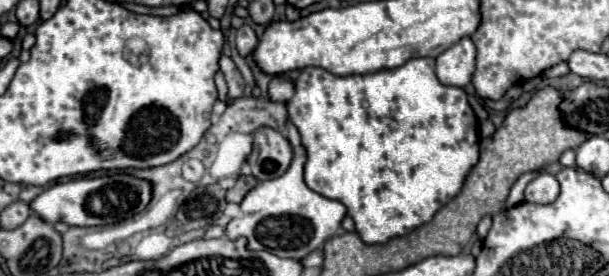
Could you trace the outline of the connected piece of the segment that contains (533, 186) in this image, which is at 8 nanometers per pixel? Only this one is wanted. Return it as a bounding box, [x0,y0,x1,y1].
[525,172,559,204]

